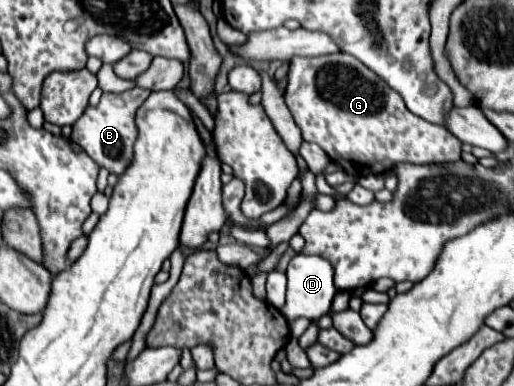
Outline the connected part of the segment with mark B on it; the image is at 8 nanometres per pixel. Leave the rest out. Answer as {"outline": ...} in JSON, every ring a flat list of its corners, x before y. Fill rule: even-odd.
{"outline":[[133,88,121,94,103,94,97,106,89,106,83,116,73,124,71,140,79,144,101,168,107,168,113,174,123,174,133,160,133,144,137,140,135,112,149,96,145,88]]}

